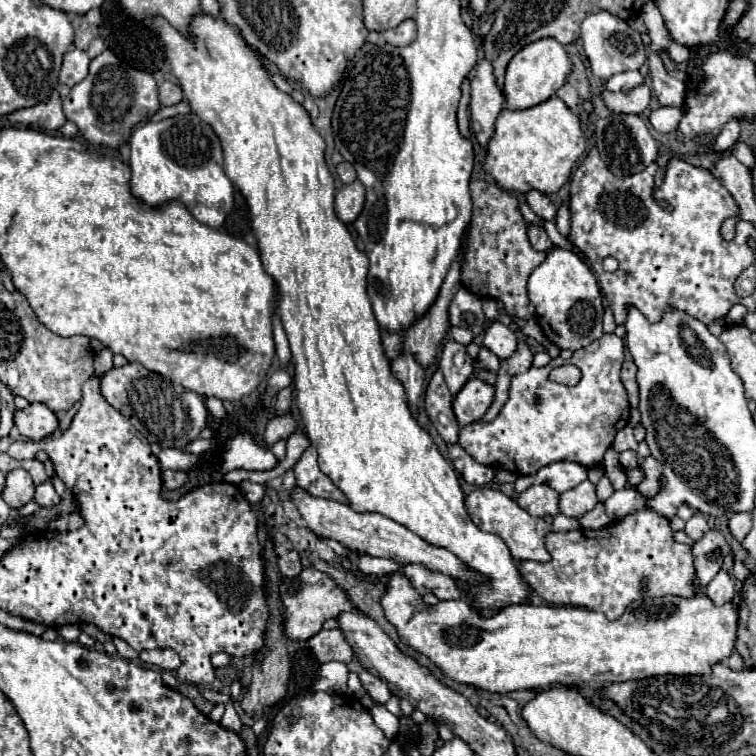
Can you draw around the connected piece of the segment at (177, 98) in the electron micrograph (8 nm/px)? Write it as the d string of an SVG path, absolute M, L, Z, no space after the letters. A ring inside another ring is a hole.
M164 81L160 85L160 103L162 103L162 107L176 105L176 103L182 101L182 97L184 97L182 95L182 89L178 85L174 85L172 81Z

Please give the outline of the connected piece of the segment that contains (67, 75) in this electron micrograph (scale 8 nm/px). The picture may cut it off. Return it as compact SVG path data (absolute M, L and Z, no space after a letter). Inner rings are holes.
M72 47L64 57L62 71L60 71L60 83L66 83L68 87L80 83L88 75L88 65L90 65L88 53Z

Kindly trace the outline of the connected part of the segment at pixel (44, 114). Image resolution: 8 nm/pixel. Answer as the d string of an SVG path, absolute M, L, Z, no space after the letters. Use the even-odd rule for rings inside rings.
M54 91L46 101L28 107L28 109L18 109L8 115L8 121L20 123L26 127L36 127L36 129L46 129L46 131L56 131L66 123L66 117L62 113L62 101L58 91Z

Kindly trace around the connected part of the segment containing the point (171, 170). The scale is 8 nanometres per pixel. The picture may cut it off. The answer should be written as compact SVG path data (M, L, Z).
M176 115L158 123L142 123L134 129L130 139L130 169L132 169L132 193L148 205L164 205L172 199L182 201L190 213L204 225L218 229L230 205L234 205L234 185L222 171L222 145L214 129L198 115Z

